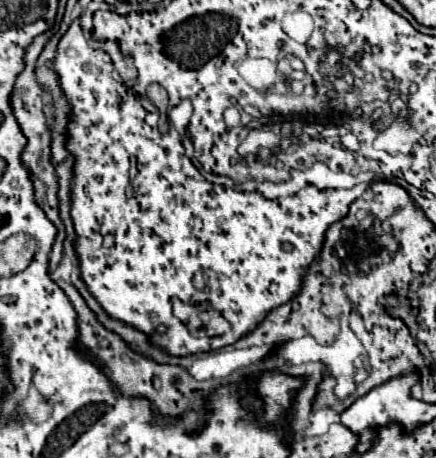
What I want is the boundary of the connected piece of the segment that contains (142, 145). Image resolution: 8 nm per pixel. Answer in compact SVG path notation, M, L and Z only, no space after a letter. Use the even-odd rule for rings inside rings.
M72 21L68 31L60 37L56 57L48 61L48 65L56 71L62 95L70 105L66 149L74 157L70 183L70 215L76 229L74 251L80 263L80 277L92 297L112 319L118 319L146 333L152 345L162 347L174 357L196 355L232 345L240 337L254 331L272 309L294 299L302 289L308 267L322 251L328 227L344 219L348 215L350 203L366 189L354 187L350 191L318 191L314 187L306 187L292 197L270 201L264 199L260 193L244 193L228 189L224 185L214 185L206 181L206 177L186 157L186 149L178 131L170 129L168 135L162 135L158 131L158 115L146 111L132 95L124 95L124 83L114 71L108 55L88 47L88 39L84 39L76 21ZM132 157L136 159L138 167L134 179L130 179ZM128 187L132 187L134 191L132 197L126 197ZM106 233L114 233L116 237L116 245L112 249L102 247L102 239ZM208 271L216 275L218 287L196 287L196 273L206 275ZM170 297L178 297L180 301L192 305L214 307L232 325L232 333L195 337L186 323L174 317Z

